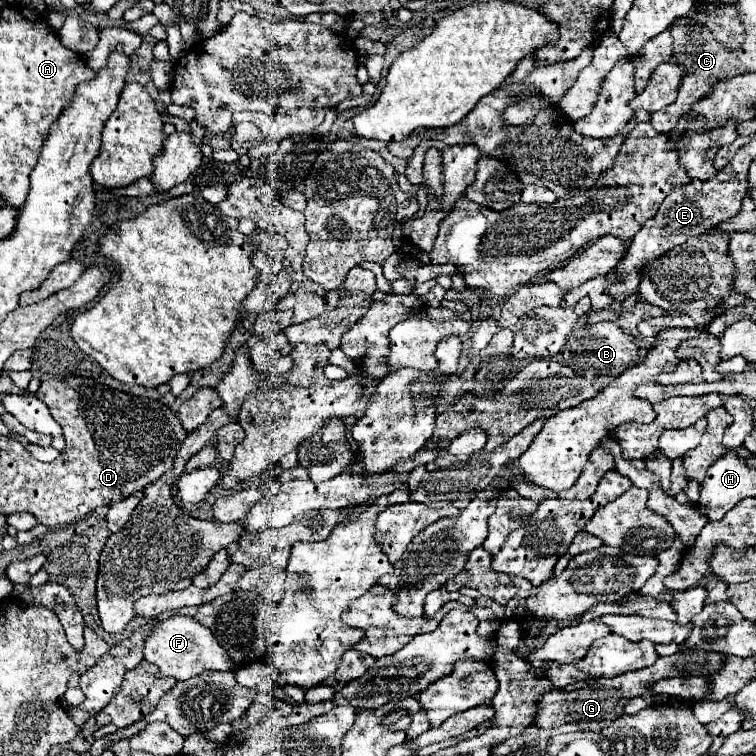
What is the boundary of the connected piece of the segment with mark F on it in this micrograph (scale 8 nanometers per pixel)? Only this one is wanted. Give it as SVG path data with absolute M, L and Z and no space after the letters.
M174 614L168 620L160 622L154 634L144 644L144 660L158 666L158 676L188 680L206 670L234 670L236 666L228 660L226 650L216 642L208 626L192 616Z

